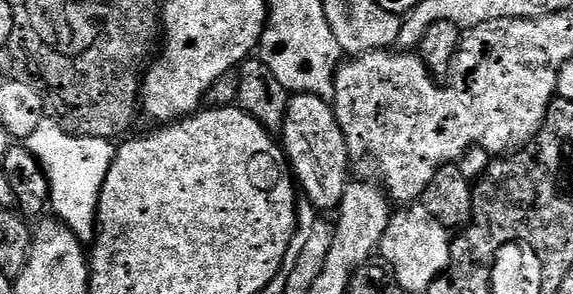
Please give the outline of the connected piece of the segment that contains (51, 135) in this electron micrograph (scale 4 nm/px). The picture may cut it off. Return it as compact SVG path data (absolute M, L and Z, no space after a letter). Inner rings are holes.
M44 118L37 130L25 139L25 147L39 159L51 186L50 207L55 208L54 215L66 224L80 240L90 241L97 232L95 219L101 216L99 195L103 183L109 174L109 168L115 157L116 145L105 138L80 136L73 132L63 131L62 123Z

